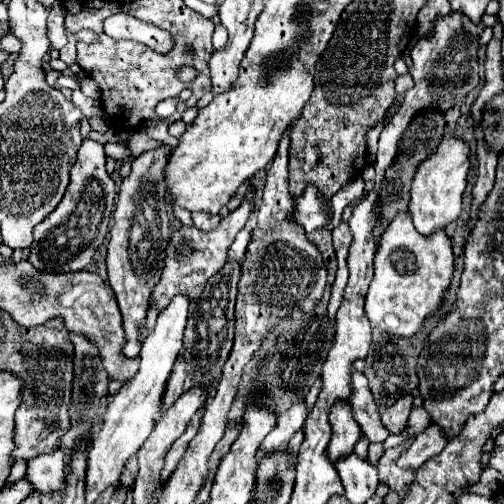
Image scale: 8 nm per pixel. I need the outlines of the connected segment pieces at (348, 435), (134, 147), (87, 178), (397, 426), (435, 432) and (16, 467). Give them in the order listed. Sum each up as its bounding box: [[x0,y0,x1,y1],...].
[[327,404,361,464],[123,131,162,160],[29,140,115,272],[381,398,413,434],[397,426,447,472],[7,460,27,484]]

